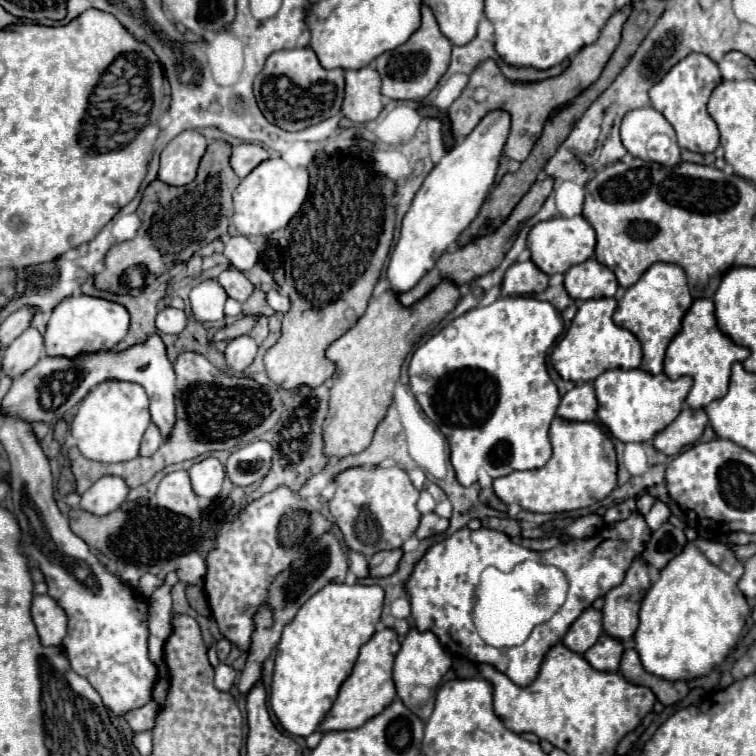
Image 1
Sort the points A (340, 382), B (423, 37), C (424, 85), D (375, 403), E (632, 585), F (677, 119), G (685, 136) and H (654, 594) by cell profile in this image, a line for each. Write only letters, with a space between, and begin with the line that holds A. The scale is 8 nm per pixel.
A D
B C
E
F G
H

